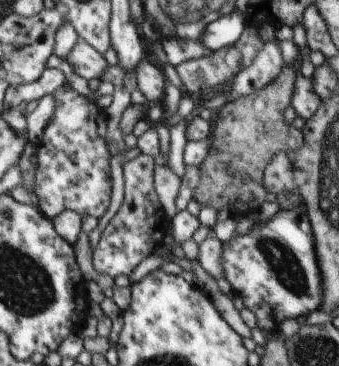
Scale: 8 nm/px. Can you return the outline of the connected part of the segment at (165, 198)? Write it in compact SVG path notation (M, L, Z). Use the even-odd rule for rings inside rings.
M156 165L153 172L153 184L156 194L158 194L158 200L169 221L179 213L176 208L176 198L179 194L181 178L168 165Z

